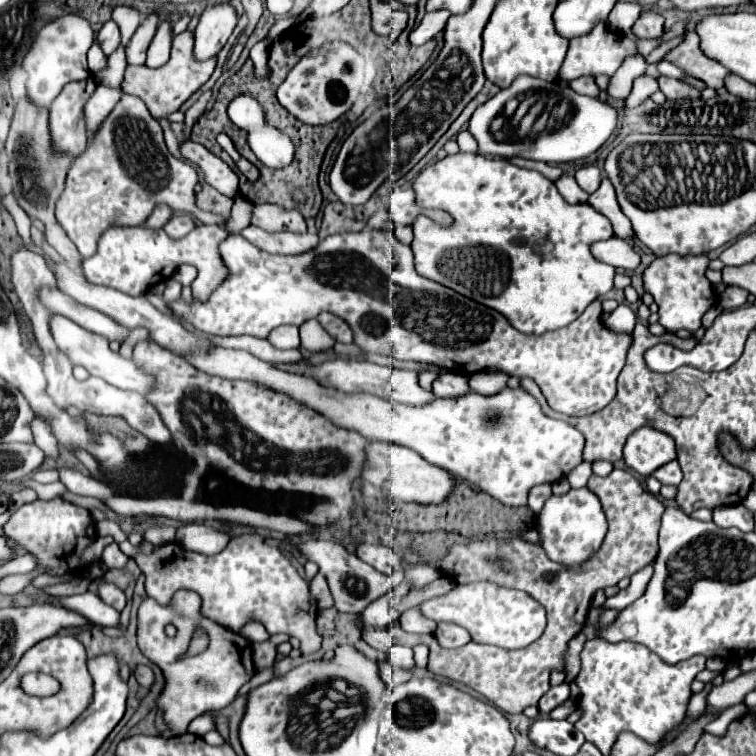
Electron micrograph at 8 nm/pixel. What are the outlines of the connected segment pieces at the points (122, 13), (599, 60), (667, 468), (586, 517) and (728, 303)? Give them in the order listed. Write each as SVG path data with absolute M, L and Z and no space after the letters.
M117 6L113 10L113 18L111 20L117 22L117 26L121 28L121 36L123 36L121 44L127 46L131 36L133 36L133 32L137 30L137 26L141 22L141 14L137 10L131 10L131 6Z
M599 22L591 34L579 36L579 38L571 38L569 40L569 50L565 56L565 62L559 70L559 80L573 80L573 78L581 78L581 76L597 76L597 74L605 74L605 76L613 76L615 70L621 66L625 56L631 56L637 52L635 40L625 36L625 34L617 34L613 32L605 22Z
M673 460L673 462L665 464L665 466L661 466L659 470L653 472L653 476L655 476L661 484L675 484L675 486L677 486L677 482L681 482L681 468L679 468L679 462Z
M579 488L569 490L561 496L549 496L545 500L545 506L537 514L535 528L537 532L541 532L541 548L551 560L563 564L581 564L595 550L599 550L607 534L607 518L601 510L599 498L587 488Z
M729 286L729 288L719 296L719 302L721 302L721 306L723 306L725 310L733 310L733 308L743 306L743 304L747 302L747 296L749 296L747 290L737 288L737 286L735 286L735 288Z

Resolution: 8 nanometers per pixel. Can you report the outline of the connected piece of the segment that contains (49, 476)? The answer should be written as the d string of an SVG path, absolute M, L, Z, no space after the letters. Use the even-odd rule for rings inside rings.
M37 470L37 472L33 474L33 480L35 480L35 482L41 482L41 484L57 482L57 480L59 480L59 472L57 472L57 470Z

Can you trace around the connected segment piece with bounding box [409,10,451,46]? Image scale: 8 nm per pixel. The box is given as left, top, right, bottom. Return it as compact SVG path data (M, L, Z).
M449 10L427 12L425 18L421 20L421 24L409 34L409 44L411 46L423 46L425 42L429 42L433 36L437 36L445 28L449 16L451 16Z

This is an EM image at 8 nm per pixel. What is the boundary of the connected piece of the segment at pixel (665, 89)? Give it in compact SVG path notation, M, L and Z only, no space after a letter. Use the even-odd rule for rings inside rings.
M659 76L659 90L667 96L667 100L677 100L677 98L699 98L699 90L675 80L675 78L667 78L667 76Z

